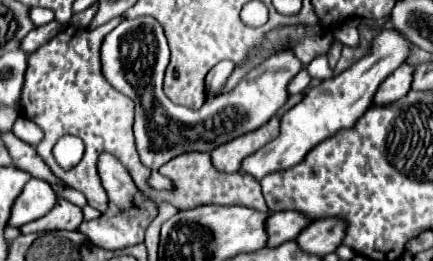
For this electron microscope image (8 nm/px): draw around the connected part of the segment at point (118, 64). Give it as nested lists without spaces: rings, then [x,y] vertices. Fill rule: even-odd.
[[[140,17],[120,23],[104,37],[100,54],[102,73],[108,83],[136,101],[136,147],[142,163],[150,169],[162,167],[180,153],[212,151],[226,141],[246,135],[260,125],[266,125],[286,103],[288,83],[302,69],[302,63],[292,57],[290,51],[276,53],[256,69],[252,69],[252,73],[246,73],[244,81],[240,81],[240,85],[236,85],[232,93],[210,97],[200,111],[192,111],[182,105],[174,105],[162,91],[164,69],[170,61],[170,49],[162,25],[156,19]]]

